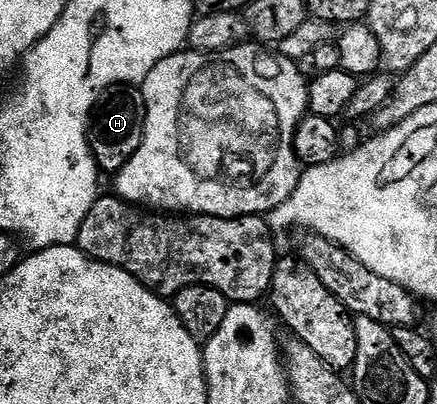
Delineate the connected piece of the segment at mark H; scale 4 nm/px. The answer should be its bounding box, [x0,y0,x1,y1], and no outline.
[89,85,145,175]

